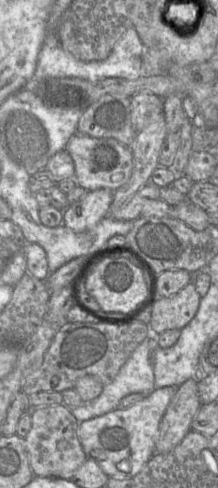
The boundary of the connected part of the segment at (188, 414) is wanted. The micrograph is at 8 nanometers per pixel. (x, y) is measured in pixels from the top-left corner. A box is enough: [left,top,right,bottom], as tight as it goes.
[155,378,202,453]

